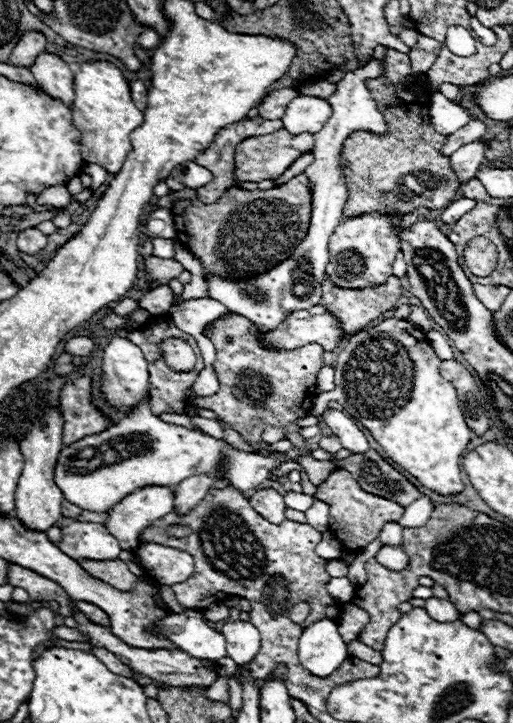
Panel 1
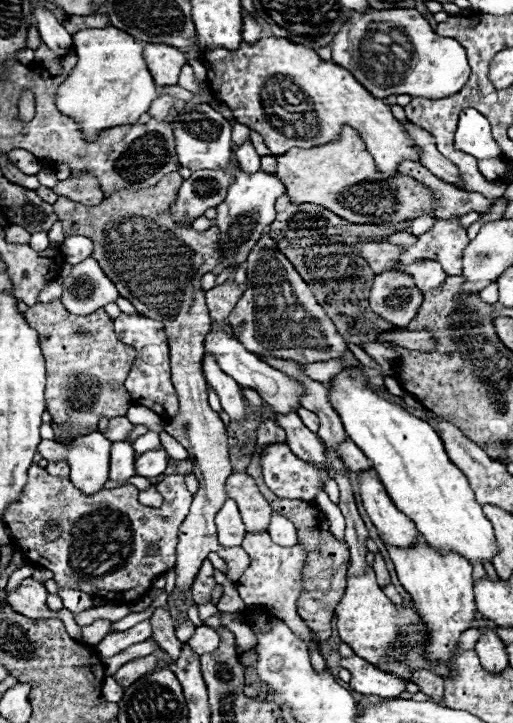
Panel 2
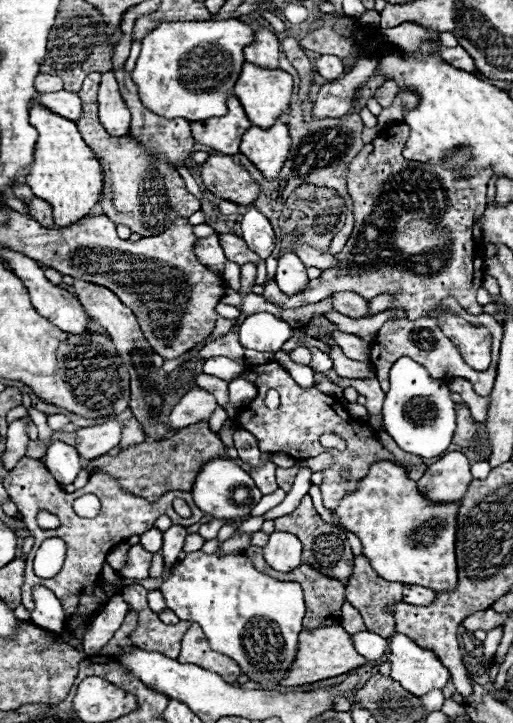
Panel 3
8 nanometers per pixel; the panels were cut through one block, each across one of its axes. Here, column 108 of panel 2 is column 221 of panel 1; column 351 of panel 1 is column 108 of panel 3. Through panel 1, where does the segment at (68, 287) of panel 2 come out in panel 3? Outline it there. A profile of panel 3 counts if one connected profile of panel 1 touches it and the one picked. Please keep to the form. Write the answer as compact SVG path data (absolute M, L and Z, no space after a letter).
M114 72L102 74L102 84L98 90L98 104L100 104L100 124L112 136L124 136L128 132L130 112L118 92L118 82Z

